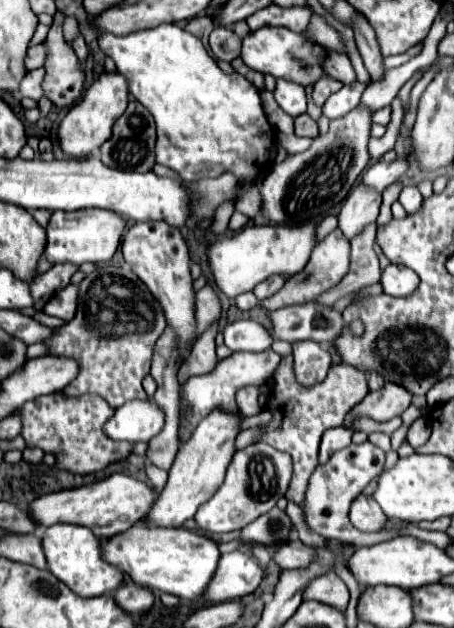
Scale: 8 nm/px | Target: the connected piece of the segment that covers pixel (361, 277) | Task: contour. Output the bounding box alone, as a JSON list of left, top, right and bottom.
[318,223,380,305]

